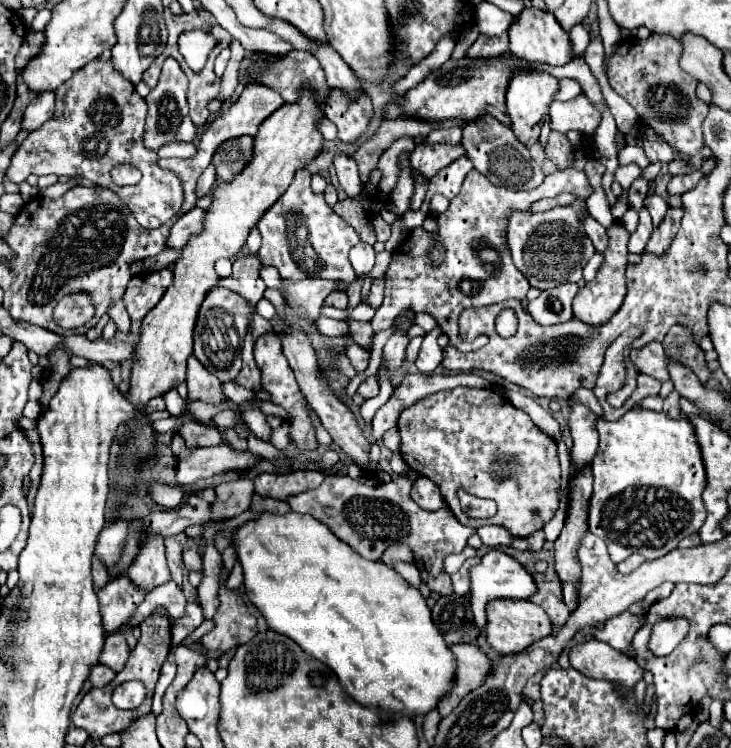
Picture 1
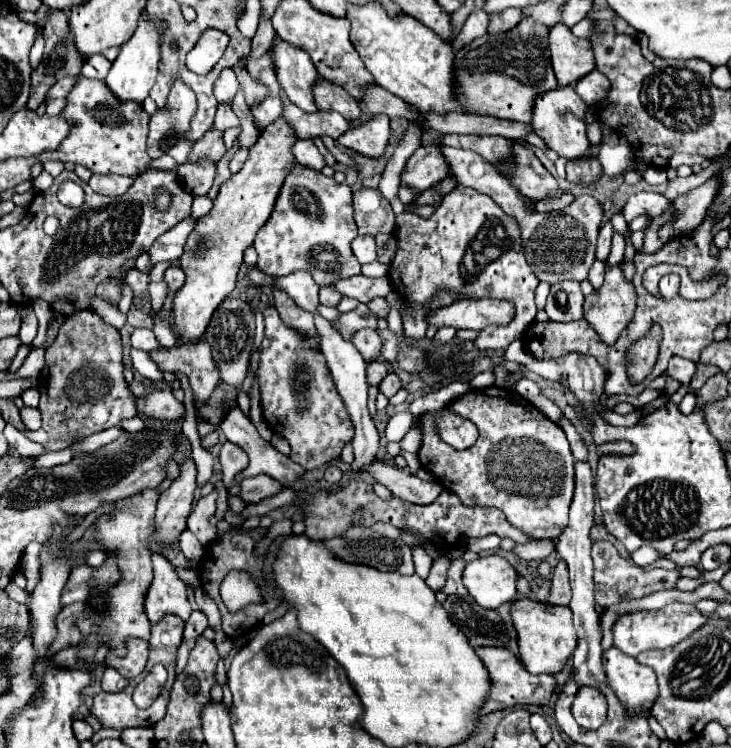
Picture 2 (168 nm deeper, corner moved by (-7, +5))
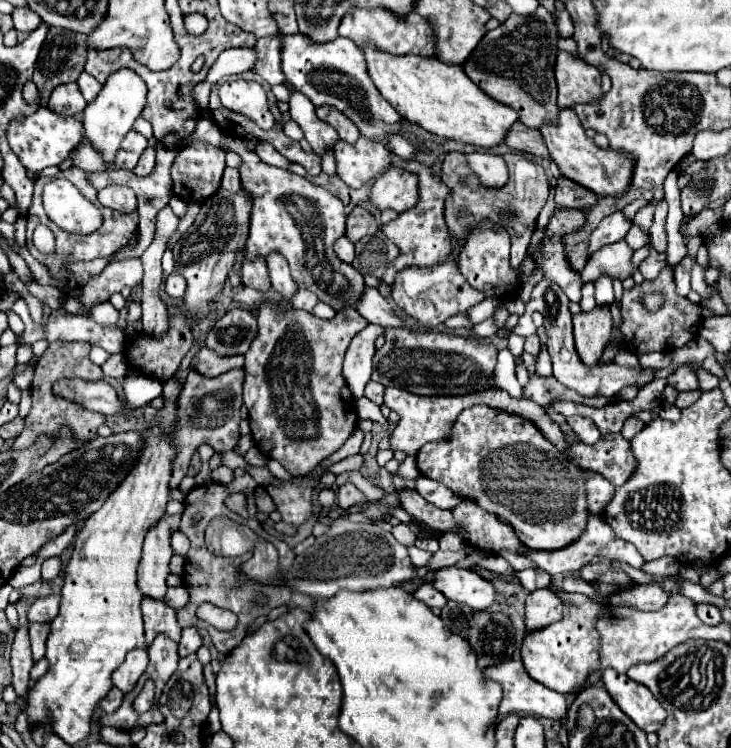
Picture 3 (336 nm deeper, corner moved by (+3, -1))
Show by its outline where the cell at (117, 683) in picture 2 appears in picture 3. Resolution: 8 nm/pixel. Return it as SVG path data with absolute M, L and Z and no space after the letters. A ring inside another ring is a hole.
M113 687L113 689L107 693L105 701L101 701L101 705L99 705L99 707L101 707L105 713L113 713L113 711L117 711L117 709L119 709L121 701L123 701L123 693L121 693L117 687Z

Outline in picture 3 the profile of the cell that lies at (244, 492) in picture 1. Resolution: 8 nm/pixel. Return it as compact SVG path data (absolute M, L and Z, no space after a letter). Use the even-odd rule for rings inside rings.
M261 487L255 491L255 503L257 503L257 509L261 513L271 513L271 511L277 509L275 503L273 503L273 499L271 499L271 495L265 489L261 489Z

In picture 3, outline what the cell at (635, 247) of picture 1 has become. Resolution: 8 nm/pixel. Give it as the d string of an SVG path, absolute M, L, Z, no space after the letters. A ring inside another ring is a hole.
M662 199L657 207L655 207L655 215L653 215L653 223L649 227L649 235L651 235L651 245L657 253L667 253L667 235L666 235L666 217L668 213L668 205L665 199Z

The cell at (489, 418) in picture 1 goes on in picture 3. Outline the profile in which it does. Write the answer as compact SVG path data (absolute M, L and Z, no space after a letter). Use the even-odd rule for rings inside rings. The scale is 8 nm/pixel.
M475 405L457 417L449 440L428 443L422 449L417 453L417 467L425 477L441 481L455 495L463 499L477 499L485 511L505 517L525 547L535 551L555 551L571 545L585 533L591 513L587 507L583 469L571 465L571 461L523 417L491 409L487 405Z

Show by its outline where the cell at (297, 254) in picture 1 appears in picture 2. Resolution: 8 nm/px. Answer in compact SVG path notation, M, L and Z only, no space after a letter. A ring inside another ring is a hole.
M297 165L289 175L287 175L287 179L285 179L285 183L283 183L283 187L281 187L281 193L279 193L279 199L277 199L277 203L275 203L275 209L273 209L273 213L271 213L271 219L259 229L259 233L257 233L257 237L255 237L255 249L257 249L257 255L259 255L259 259L257 259L257 267L263 271L263 273L267 273L267 275L289 275L289 273L293 273L293 271L309 271L311 275L313 275L313 279L315 279L315 283L317 285L333 285L335 281L339 281L339 279L343 279L343 277L351 277L351 275L359 275L361 273L361 265L359 265L359 261L355 259L355 255L353 255L353 251L351 251L351 241L357 237L357 225L355 225L355 219L353 219L353 205L351 205L351 189L349 189L349 185L347 183L337 183L335 179L329 179L329 177L325 177L321 171L315 171L315 169L309 169L309 167L303 167L303 165Z

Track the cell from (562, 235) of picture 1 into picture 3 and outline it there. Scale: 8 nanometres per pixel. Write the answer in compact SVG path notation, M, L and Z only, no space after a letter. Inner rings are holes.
M543 239L541 255L537 255L537 267L541 267L545 277L553 279L565 291L565 295L571 301L579 303L583 281L569 267L569 263L567 263L567 259L563 255L563 241L545 241Z

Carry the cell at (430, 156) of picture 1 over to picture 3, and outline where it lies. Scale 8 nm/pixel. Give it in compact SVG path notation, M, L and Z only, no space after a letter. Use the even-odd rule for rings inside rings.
M389 167L379 179L375 179L369 201L381 211L393 209L403 213L417 203L417 177L405 173L405 169Z

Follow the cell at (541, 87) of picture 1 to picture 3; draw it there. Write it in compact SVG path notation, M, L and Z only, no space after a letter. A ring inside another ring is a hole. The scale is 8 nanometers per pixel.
M561 109L559 125L543 125L541 133L549 147L551 159L559 165L561 173L567 179L583 185L585 189L593 191L595 195L603 195L603 197L623 197L629 191L635 159L629 153L621 153L611 147L609 149L597 147L593 143L593 139L589 139L585 135L585 129L583 129L581 121L577 121L577 115L573 113L573 109Z

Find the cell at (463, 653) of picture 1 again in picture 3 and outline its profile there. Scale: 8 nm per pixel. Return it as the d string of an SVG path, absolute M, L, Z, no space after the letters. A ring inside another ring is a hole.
M503 661L501 665L493 665L493 667L485 669L485 675L489 679L497 681L503 687L503 701L501 701L501 707L499 707L499 719L509 715L509 713L519 713L519 715L547 717L547 719L553 719L553 721L561 721L561 725L565 725L565 721L567 721L565 695L561 695L557 691L551 691L549 687L531 679L521 661Z

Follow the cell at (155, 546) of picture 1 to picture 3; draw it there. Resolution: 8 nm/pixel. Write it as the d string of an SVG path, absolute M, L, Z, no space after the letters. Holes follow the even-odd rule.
M147 597L141 601L141 611L143 611L143 621L145 621L147 647L161 633L173 639L175 643L181 639L181 627L177 623L177 613L171 607L167 607L165 601L153 601Z

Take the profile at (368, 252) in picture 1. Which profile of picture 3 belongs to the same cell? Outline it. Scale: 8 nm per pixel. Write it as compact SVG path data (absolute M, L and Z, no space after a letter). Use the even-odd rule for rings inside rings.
M345 235L335 241L333 249L335 249L337 257L339 257L343 263L351 263L351 261L355 259L355 247L353 247L353 243L351 243Z

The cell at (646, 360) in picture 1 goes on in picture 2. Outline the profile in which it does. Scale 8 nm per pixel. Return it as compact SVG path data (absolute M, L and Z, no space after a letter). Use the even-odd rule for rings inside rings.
M675 355L675 357L671 357L671 361L669 361L667 373L669 373L673 379L677 379L679 383L687 385L687 383L691 381L693 373L695 373L695 363L689 361L689 359L683 359L683 357L677 357L677 355Z

